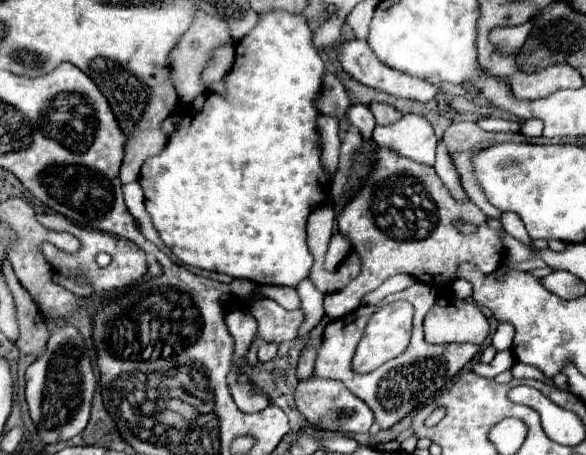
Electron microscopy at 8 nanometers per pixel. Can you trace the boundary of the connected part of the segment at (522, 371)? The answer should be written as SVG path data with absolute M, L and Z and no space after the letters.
M517 362L517 364L513 366L511 374L513 374L513 378L535 378L535 380L541 380L541 382L545 382L545 384L553 384L553 380L547 380L541 372L537 372L537 368L527 366L527 364L521 364L521 362Z

